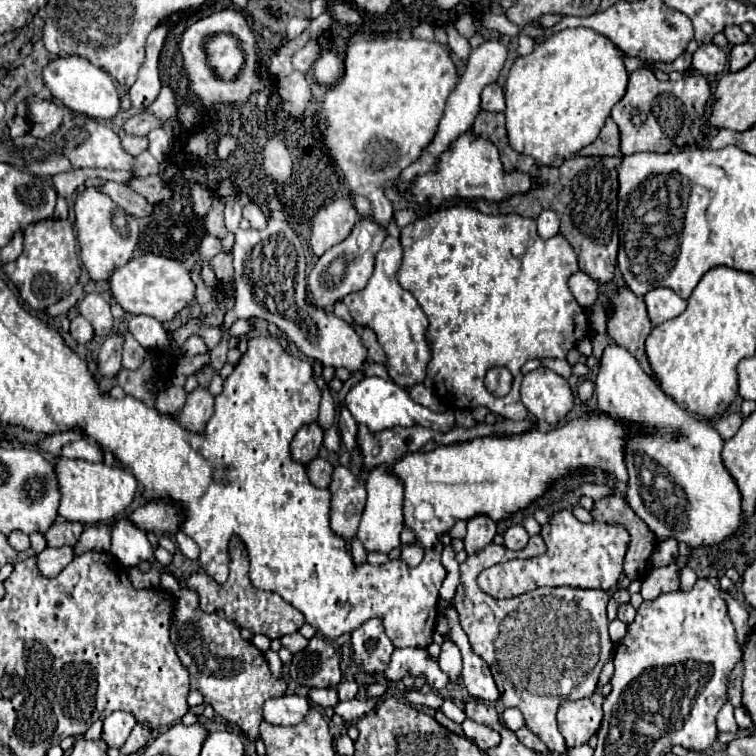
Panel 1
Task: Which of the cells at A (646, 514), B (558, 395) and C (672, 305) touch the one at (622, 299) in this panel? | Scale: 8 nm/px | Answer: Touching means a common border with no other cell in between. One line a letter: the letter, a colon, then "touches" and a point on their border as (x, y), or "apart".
A: touches (635, 358)
B: apart
C: touches (647, 312)

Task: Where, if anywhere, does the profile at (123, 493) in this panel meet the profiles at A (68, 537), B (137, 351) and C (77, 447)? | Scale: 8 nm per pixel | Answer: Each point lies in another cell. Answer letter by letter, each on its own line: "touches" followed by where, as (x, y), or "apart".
A: touches (76, 521)
B: apart
C: touches (79, 458)

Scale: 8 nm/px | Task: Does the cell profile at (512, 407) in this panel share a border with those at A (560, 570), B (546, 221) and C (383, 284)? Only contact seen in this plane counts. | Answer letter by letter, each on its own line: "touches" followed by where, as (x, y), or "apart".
A: apart
B: touches (539, 234)
C: touches (417, 303)

